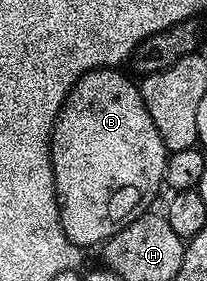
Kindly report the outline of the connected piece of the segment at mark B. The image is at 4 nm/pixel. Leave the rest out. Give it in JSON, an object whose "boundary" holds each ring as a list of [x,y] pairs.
{"boundary":[[[108,67],[105,69],[95,69],[91,73],[85,73],[82,77],[79,78],[78,81],[75,82],[71,87],[70,93],[68,93],[67,98],[65,99],[65,103],[59,108],[59,114],[55,116],[55,123],[51,126],[51,170],[53,171],[53,175],[55,176],[55,200],[59,203],[59,222],[61,223],[61,227],[63,228],[63,234],[67,237],[67,240],[71,242],[72,246],[80,247],[79,245],[95,245],[98,246],[100,243],[107,242],[114,233],[117,231],[121,231],[125,228],[129,223],[133,223],[137,218],[144,216],[148,212],[147,204],[150,203],[151,200],[155,197],[155,192],[158,191],[159,185],[161,189],[161,182],[164,180],[165,171],[161,166],[161,157],[159,161],[159,149],[162,150],[164,148],[163,140],[161,139],[161,135],[157,131],[157,127],[153,127],[153,119],[149,119],[149,111],[145,107],[145,103],[143,102],[143,94],[141,92],[140,86],[138,84],[135,85],[130,81],[129,78],[126,77],[125,74],[119,73],[118,68]]]}

